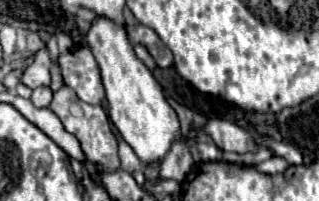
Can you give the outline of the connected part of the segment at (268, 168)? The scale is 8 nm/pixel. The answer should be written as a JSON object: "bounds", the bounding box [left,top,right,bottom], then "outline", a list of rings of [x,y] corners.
{"bounds":[254,156,288,174],"outline":[[[274,156],[274,158],[266,160],[266,162],[254,164],[254,168],[256,168],[258,172],[264,172],[264,174],[276,174],[276,172],[286,170],[286,168],[288,168],[288,162],[286,162],[284,158],[280,158],[280,156]]]}

